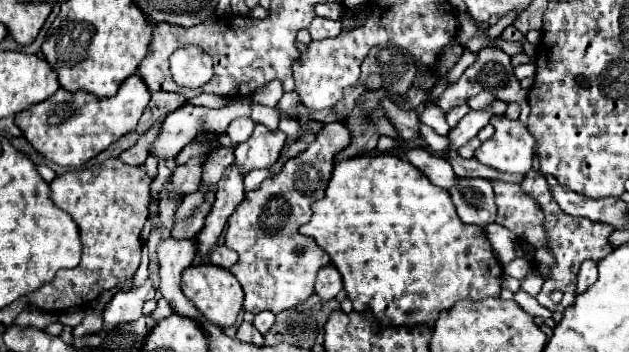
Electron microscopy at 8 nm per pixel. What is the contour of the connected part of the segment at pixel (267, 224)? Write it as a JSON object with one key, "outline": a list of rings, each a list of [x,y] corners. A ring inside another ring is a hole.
{"outline":[[[328,123],[304,151],[284,165],[282,173],[264,179],[258,189],[246,193],[246,199],[238,205],[234,215],[230,215],[224,239],[226,245],[240,255],[230,271],[244,289],[244,311],[254,315],[272,311],[278,315],[304,303],[314,293],[316,273],[330,263],[330,257],[316,245],[316,241],[300,235],[298,227],[310,221],[310,205],[324,197],[334,171],[334,157],[346,149],[350,141],[352,133],[344,123]],[[296,247],[302,247],[304,253],[296,255]]]}

